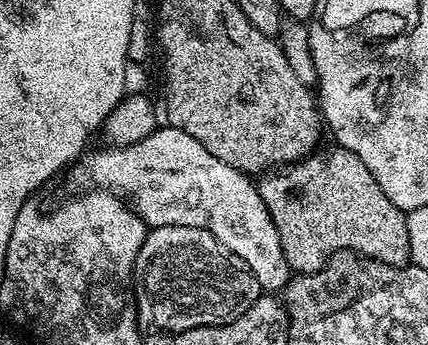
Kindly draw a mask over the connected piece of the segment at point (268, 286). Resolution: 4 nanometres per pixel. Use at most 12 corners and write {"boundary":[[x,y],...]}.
{"boundary":[[158,126],[69,169],[150,228],[208,230],[267,293],[292,273],[247,173]]}

